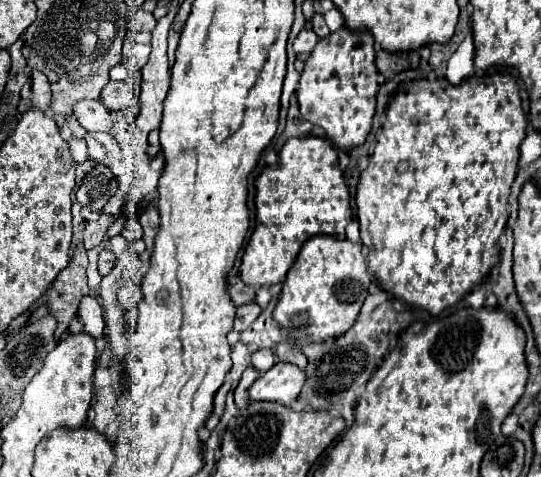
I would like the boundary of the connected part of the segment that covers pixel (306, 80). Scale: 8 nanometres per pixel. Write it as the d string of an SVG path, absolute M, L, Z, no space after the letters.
M341 27L319 39L317 47L305 59L305 67L297 85L297 101L301 115L321 127L327 137L343 151L363 145L375 113L375 95L379 89L379 71L375 67L373 37L369 31L353 31Z

